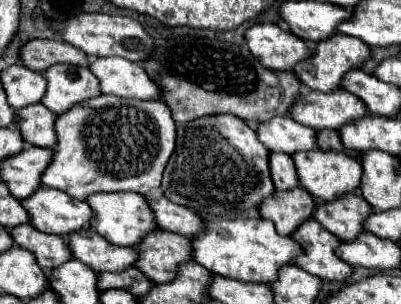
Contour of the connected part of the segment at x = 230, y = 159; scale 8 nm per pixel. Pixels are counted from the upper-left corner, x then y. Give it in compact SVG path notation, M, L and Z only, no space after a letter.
M231 113L209 115L177 127L175 151L167 161L161 189L169 201L189 207L199 215L207 213L229 219L245 219L245 217L257 219L257 205L261 203L261 199L269 197L275 191L267 163L269 163L269 149L265 149L265 145L257 141L257 133L249 129L245 121L233 117Z

